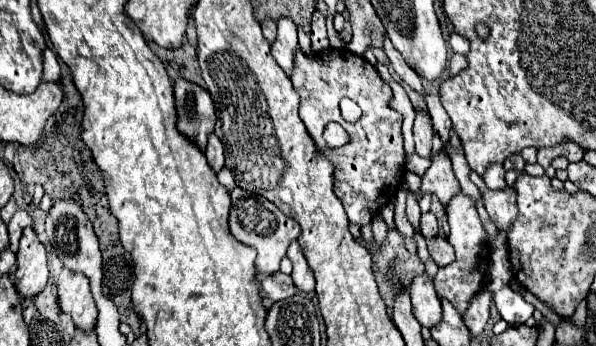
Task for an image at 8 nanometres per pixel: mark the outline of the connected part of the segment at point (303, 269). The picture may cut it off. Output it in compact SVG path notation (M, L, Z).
M291 241L289 249L287 249L287 257L291 259L293 263L293 281L295 281L295 287L303 293L315 293L315 279L313 279L313 271L309 269L307 265L307 259L305 255L301 253L301 247L297 241Z

